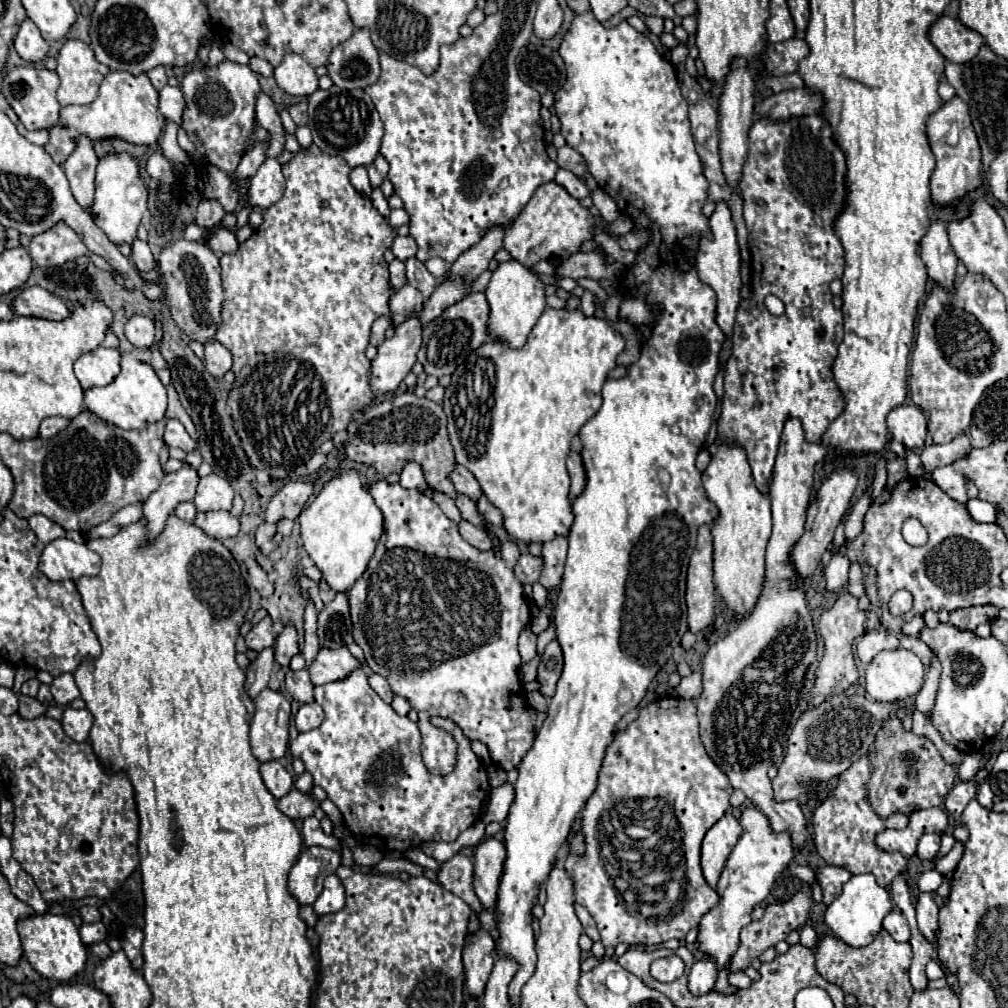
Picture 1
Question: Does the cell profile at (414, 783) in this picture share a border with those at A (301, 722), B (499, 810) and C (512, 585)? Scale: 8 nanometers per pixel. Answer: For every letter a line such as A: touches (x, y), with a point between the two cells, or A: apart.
A: touches (322, 720)
B: touches (485, 803)
C: touches (454, 723)

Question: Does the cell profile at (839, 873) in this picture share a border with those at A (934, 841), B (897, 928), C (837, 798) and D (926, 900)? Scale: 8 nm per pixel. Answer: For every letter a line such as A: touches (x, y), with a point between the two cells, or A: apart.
A: apart
B: apart
C: touches (840, 867)
D: apart

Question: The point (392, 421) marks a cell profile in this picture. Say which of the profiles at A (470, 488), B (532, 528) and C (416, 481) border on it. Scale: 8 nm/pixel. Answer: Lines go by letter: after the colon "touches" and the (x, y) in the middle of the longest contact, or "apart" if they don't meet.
A: touches (452, 482)
B: touches (448, 433)
C: touches (422, 471)

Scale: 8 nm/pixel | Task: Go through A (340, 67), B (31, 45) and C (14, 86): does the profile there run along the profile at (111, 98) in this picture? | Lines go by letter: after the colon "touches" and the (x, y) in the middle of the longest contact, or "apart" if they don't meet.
A: apart
B: apart
C: touches (58, 118)

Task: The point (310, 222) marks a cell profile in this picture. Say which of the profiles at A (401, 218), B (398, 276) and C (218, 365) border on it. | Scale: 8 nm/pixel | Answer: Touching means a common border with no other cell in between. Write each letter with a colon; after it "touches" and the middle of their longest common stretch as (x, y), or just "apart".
A: touches (389, 224)
B: touches (388, 280)
C: touches (228, 349)

